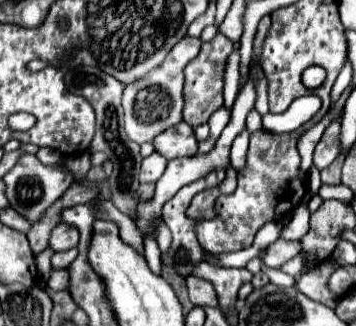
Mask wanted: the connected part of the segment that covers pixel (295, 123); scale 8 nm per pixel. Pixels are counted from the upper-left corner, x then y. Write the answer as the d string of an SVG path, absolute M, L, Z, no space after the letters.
M305 95L297 97L291 107L285 113L263 115L263 129L275 131L275 133L289 133L299 129L303 123L307 123L321 107L321 99L317 95Z

